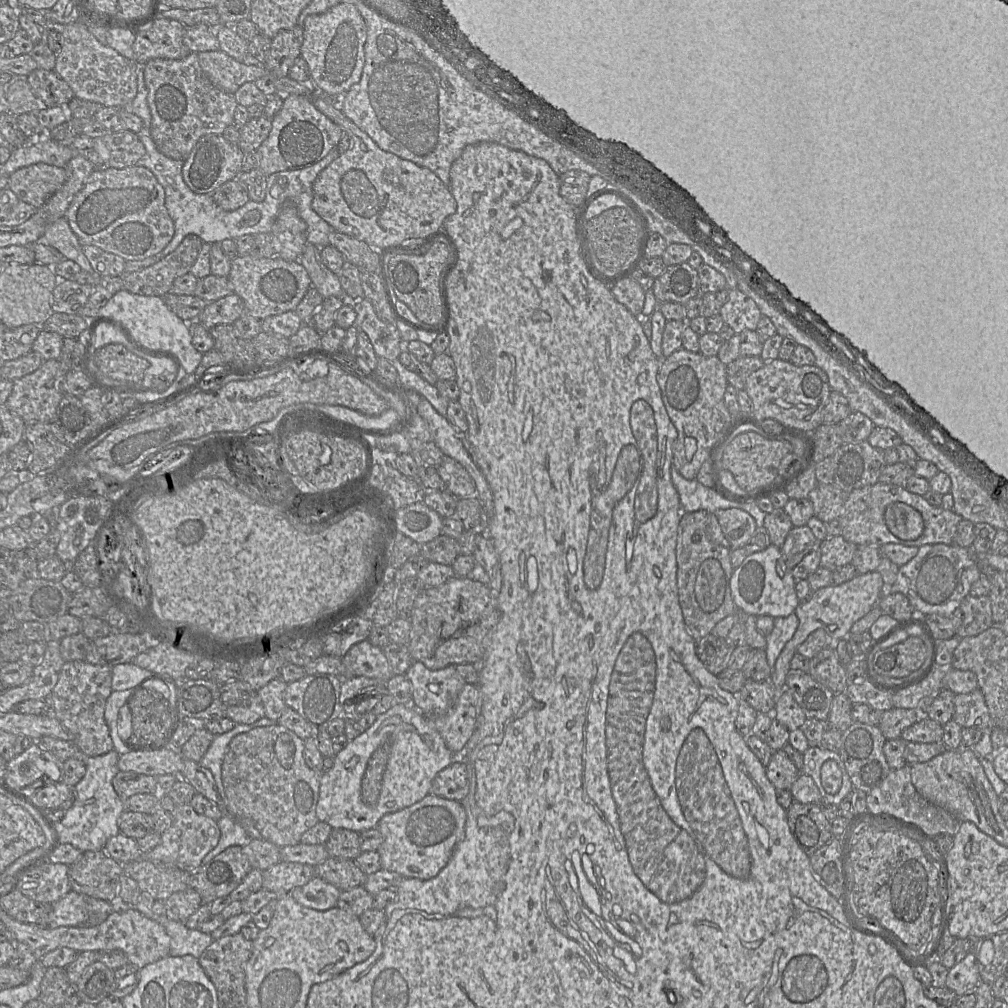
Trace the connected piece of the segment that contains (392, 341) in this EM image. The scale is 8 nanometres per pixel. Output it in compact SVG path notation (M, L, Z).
M368 299L352 302L357 314L354 325L367 334L377 357L396 360L404 349L397 325L382 321Z

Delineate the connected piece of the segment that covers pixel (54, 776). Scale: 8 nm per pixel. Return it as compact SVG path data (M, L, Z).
M34 742L26 751L14 755L7 763L3 782L9 789L17 792L38 781L43 781L46 785L61 782L63 764Z

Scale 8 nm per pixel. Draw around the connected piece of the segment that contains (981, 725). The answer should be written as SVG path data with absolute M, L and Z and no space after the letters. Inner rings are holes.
M980 688L970 693L955 695L952 720L962 728L984 730L992 727L989 710Z

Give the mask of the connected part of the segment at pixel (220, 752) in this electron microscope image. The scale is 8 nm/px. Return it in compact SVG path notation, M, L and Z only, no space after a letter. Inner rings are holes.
M264 716L252 724L236 724L230 731L214 736L210 747L199 763L212 773L215 784L221 794L224 794L221 778L222 761L230 741L239 734L246 733L257 727L274 725L275 723L277 721Z

